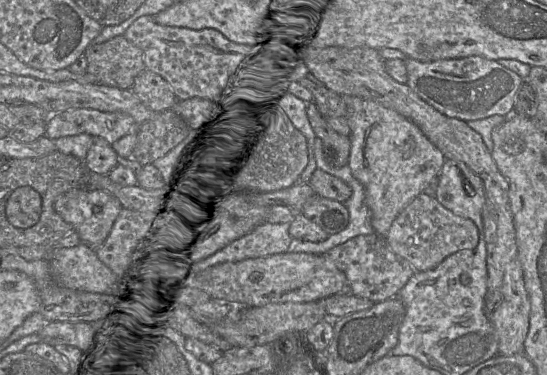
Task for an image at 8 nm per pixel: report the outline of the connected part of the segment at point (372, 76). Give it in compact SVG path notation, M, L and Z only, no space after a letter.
M356 47L297 53L306 77L320 82L341 96L370 99L396 111L416 124L446 159L457 164L473 186L475 194L480 197L488 272L484 311L495 330L498 354L510 356L524 353L524 341L529 329L530 300L518 258L515 225L509 202L509 183L499 171L482 136L470 128L466 121L439 112L421 99L407 83L393 79L386 70L386 61L379 49Z

